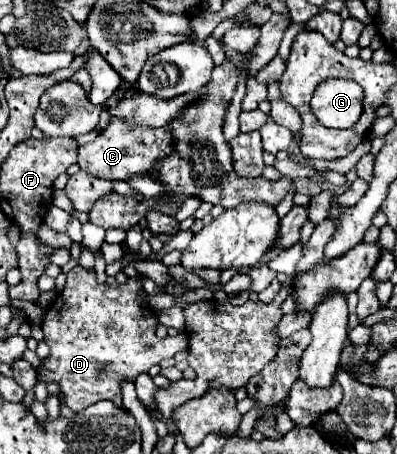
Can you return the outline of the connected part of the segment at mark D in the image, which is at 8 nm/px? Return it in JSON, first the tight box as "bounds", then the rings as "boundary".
{"bounds":[38,266,186,412],"boundary":[[[76,266],[67,273],[66,286],[56,296],[52,306],[46,310],[44,316],[44,342],[50,346],[50,356],[44,360],[42,368],[38,370],[38,376],[44,382],[60,382],[60,388],[64,392],[64,402],[74,412],[82,412],[88,406],[92,406],[96,400],[112,400],[116,406],[122,406],[122,394],[120,394],[120,382],[122,380],[134,380],[138,374],[148,372],[154,364],[160,364],[164,358],[172,358],[176,352],[186,350],[184,338],[174,338],[174,342],[168,342],[168,338],[158,340],[154,330],[158,324],[158,318],[152,310],[142,308],[140,296],[144,296],[142,286],[138,280],[128,278],[126,284],[118,284],[116,288],[108,284],[100,284],[92,270],[84,270],[82,266]]]}

